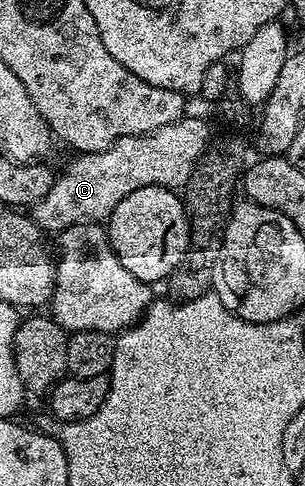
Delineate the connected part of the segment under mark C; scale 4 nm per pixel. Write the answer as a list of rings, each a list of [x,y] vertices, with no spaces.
[[[183,117],[146,135],[117,139],[106,151],[75,154],[75,159],[63,169],[62,175],[60,171],[46,196],[33,204],[28,214],[46,233],[61,233],[77,223],[109,220],[116,205],[136,189],[185,188],[194,168],[211,146],[209,143],[209,125],[202,119]]]

